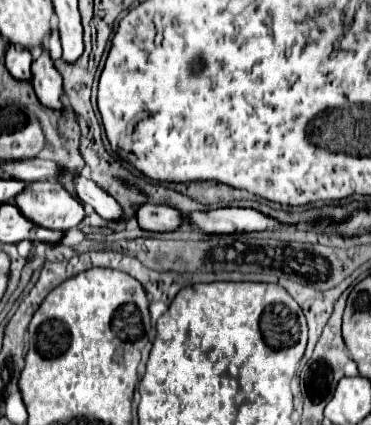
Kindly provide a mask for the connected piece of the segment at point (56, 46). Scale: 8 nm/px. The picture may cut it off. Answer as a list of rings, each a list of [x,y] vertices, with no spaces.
[[[54,21],[54,33],[48,37],[46,41],[46,47],[48,47],[48,53],[50,53],[50,59],[56,61],[60,59],[60,53],[62,53],[62,47],[60,47],[60,41],[58,41],[58,31],[56,31],[56,21]]]

